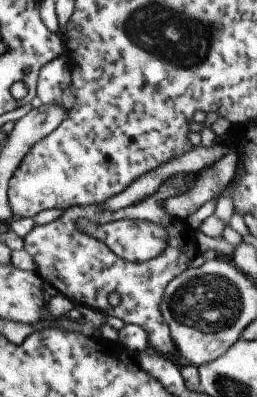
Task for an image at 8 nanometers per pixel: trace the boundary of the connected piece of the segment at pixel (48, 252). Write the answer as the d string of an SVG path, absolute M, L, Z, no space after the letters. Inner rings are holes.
M177 174L161 185L159 192L151 198L138 202L136 205L112 213L102 205L71 207L64 210L57 220L37 225L24 239L25 250L31 254L38 266L37 273L45 283L53 286L59 294L65 295L76 305L83 305L98 310L109 316L120 318L125 324L142 326L148 334L150 346L155 352L165 355L177 352L172 339L170 324L164 318L160 304L167 285L180 274L183 274L197 255L201 254L197 245L196 231L182 219L166 213L165 202L175 195L181 195L191 188L191 174ZM87 219L91 223L106 225L123 219L142 220L157 223L168 232L168 245L164 253L144 263L133 264L115 254L104 240L83 233L78 221ZM116 292L120 302L116 306L109 304L109 296Z

